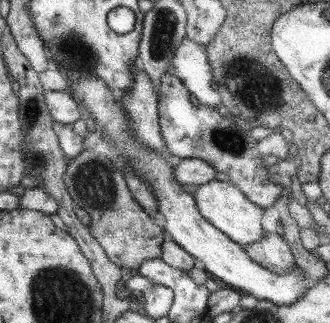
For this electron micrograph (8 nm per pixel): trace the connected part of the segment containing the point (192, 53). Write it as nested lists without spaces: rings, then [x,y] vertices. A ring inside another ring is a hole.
[[[184,37],[175,49],[173,60],[167,73],[183,80],[201,104],[216,108],[220,104],[220,96],[211,88],[211,73],[206,48],[193,40]]]

